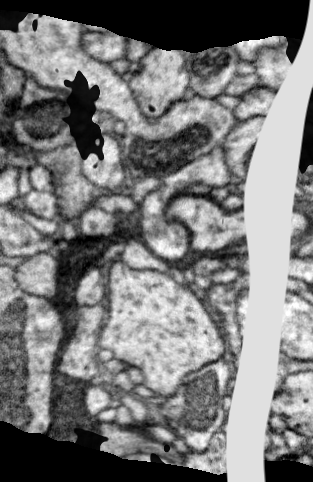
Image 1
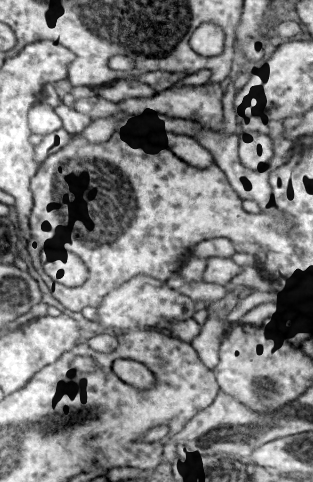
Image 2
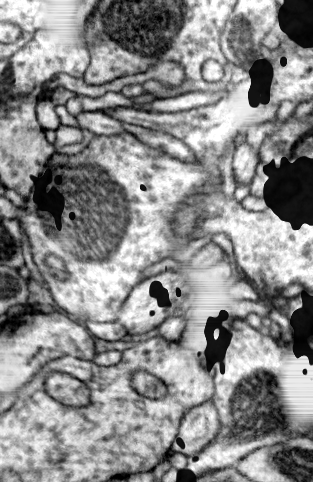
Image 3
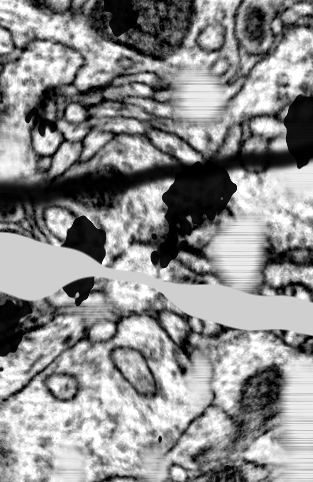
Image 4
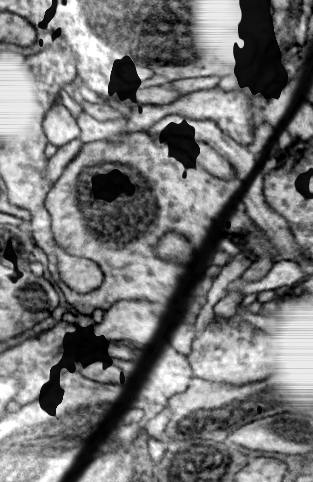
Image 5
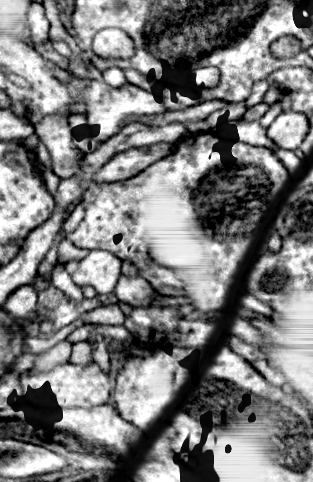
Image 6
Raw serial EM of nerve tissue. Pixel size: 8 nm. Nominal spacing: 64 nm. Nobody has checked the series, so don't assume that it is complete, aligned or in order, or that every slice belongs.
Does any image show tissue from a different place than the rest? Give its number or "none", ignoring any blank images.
1

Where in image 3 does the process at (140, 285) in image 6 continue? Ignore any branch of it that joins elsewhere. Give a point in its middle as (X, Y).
(211, 254)

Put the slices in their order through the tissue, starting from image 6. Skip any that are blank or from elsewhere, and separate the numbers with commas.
6, 5, 2, 4, 3

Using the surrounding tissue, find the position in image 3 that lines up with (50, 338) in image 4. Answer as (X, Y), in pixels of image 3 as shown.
(54, 334)

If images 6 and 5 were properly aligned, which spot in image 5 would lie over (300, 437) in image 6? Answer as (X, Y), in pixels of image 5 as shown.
(4, 460)

